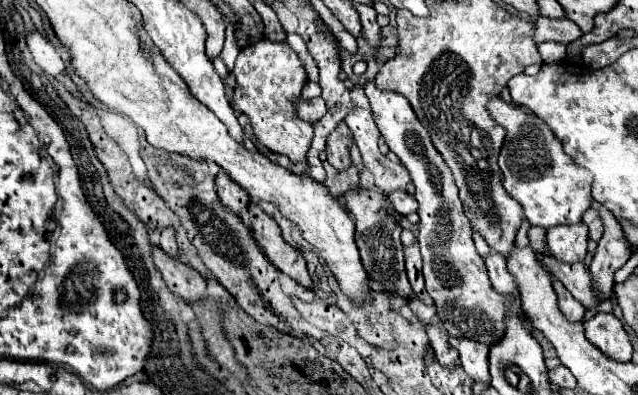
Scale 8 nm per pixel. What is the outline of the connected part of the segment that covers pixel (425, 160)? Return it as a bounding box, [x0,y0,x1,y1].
[364,80,506,344]

